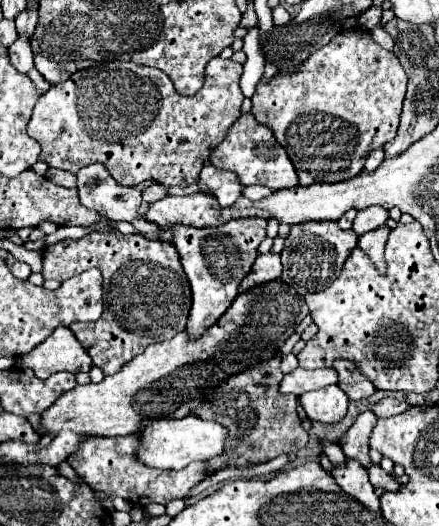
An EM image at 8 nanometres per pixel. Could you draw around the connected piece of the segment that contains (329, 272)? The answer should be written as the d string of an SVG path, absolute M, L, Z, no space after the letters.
M305 222L291 226L291 234L285 238L285 250L281 254L283 262L283 274L281 280L287 286L293 286L301 296L317 290L325 290L337 274L341 274L341 268L351 254L351 250L357 244L355 232L347 230L343 232L337 222Z

